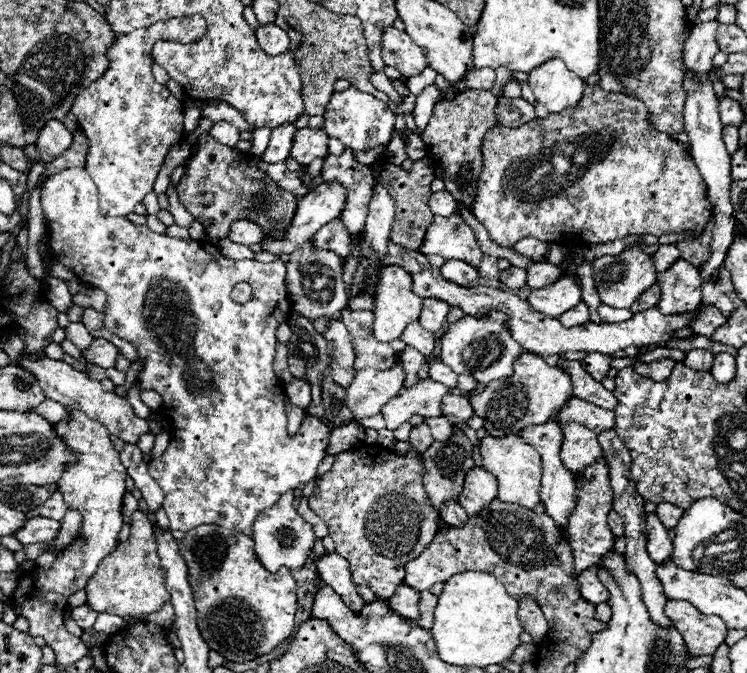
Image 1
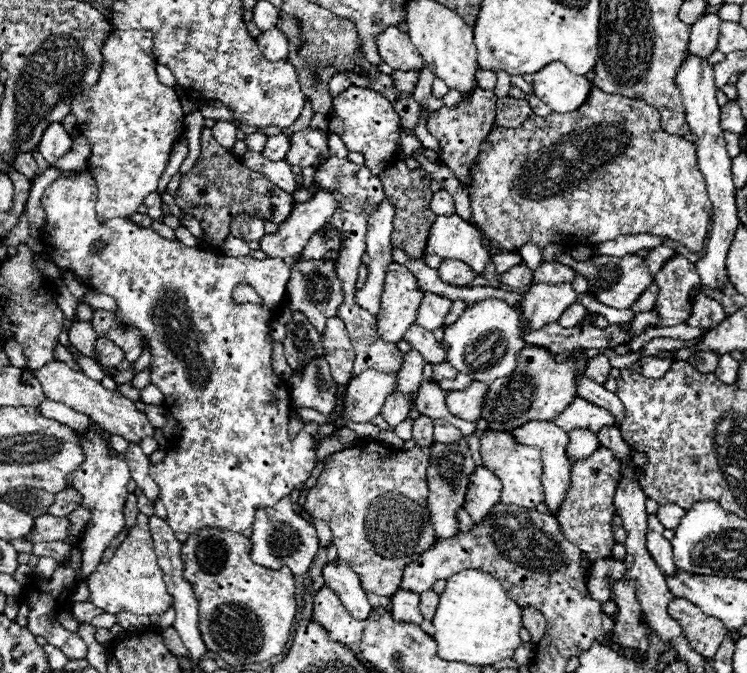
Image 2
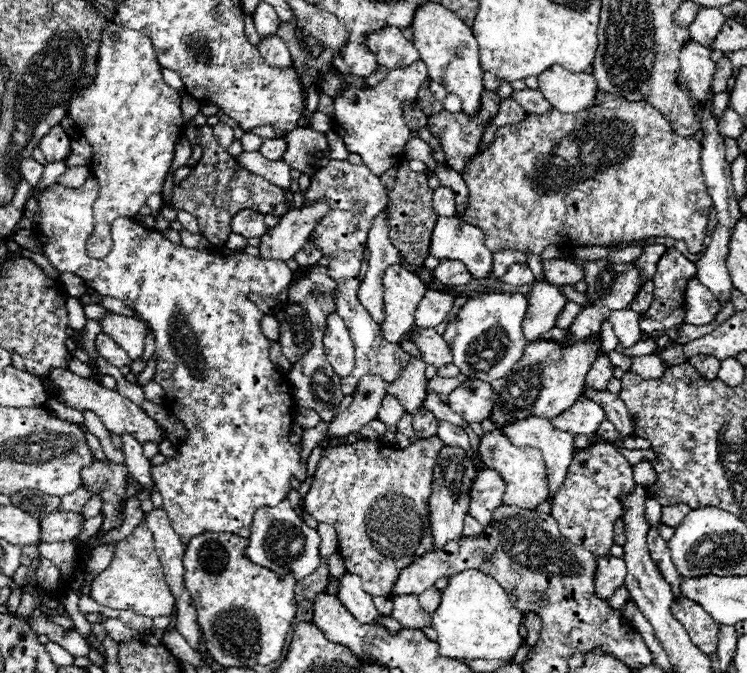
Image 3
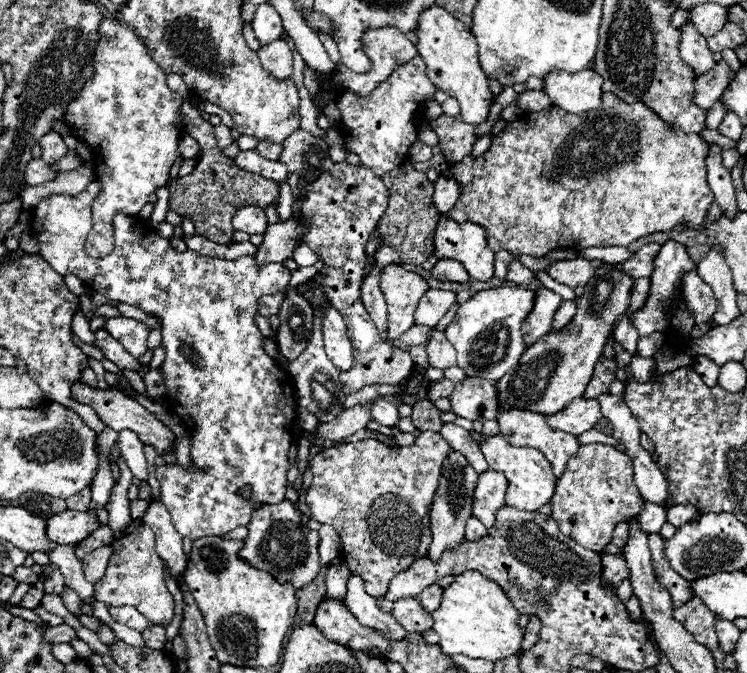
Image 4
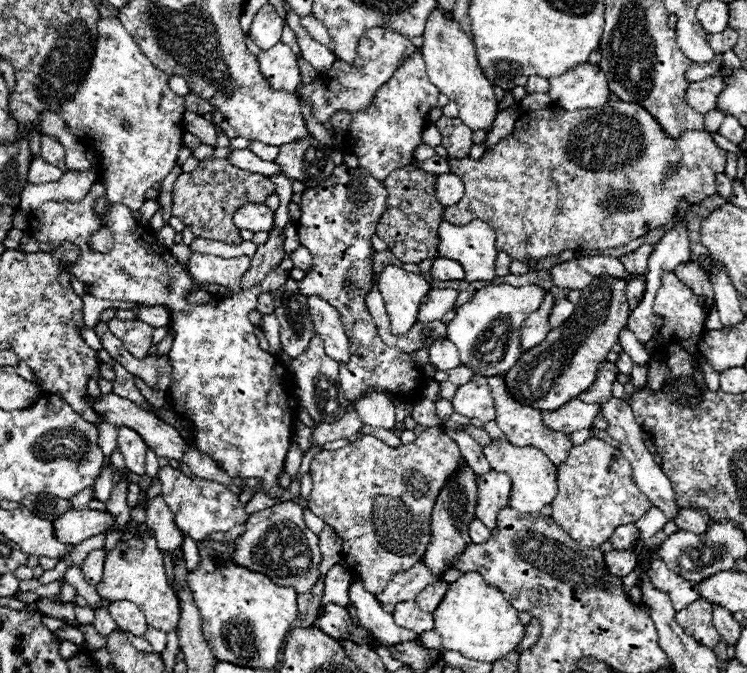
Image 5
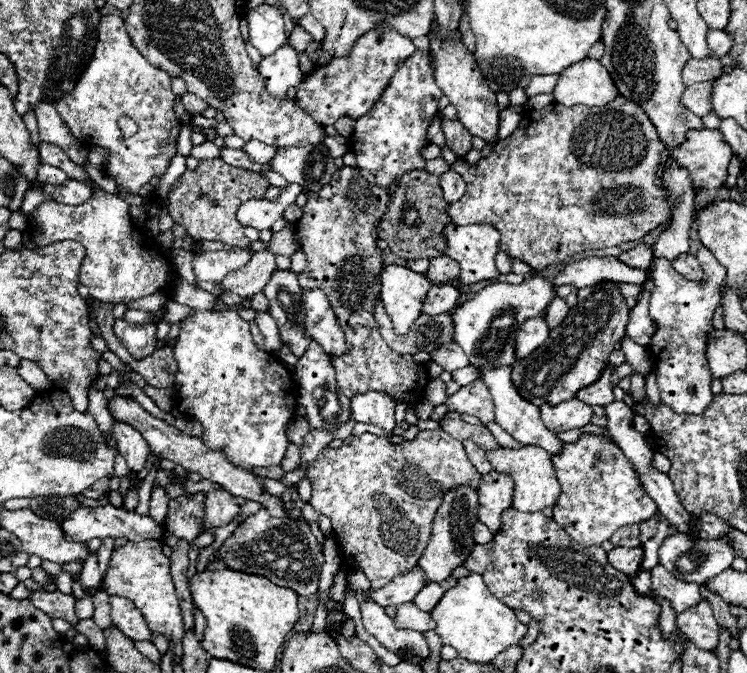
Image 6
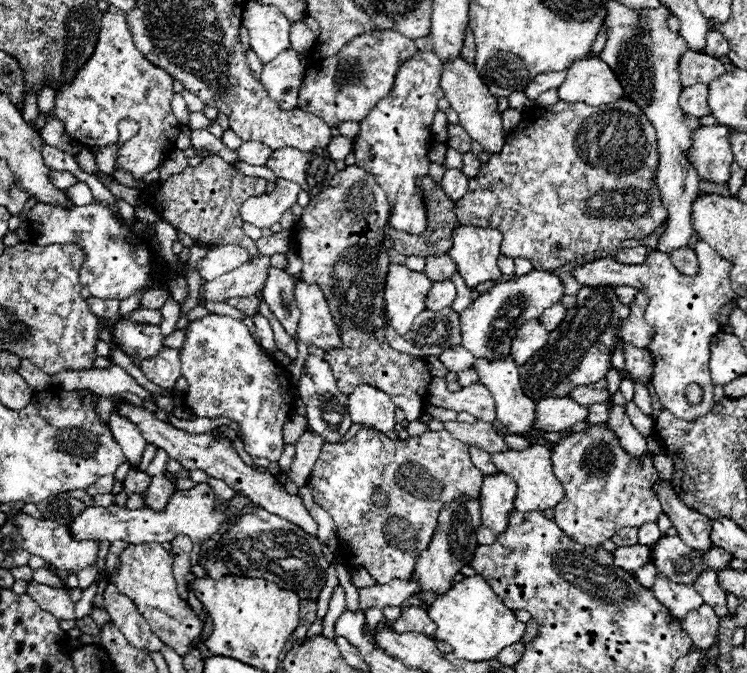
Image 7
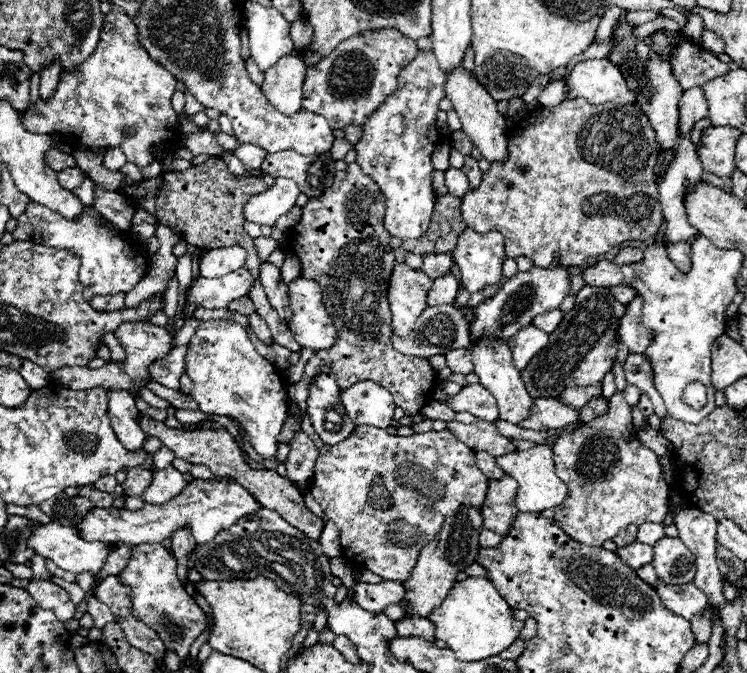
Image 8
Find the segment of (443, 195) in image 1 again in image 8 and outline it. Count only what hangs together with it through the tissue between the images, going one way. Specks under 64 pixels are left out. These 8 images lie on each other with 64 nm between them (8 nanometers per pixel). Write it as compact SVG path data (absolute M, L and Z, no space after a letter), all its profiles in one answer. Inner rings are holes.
M448 168L446 170L446 186L448 186L448 192L452 196L462 198L468 192L468 178L466 178L466 174L462 170Z

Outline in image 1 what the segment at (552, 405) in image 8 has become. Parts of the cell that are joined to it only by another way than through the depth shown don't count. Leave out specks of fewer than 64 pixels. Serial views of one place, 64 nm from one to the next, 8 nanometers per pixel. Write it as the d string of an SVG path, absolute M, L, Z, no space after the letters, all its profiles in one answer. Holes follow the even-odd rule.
M572 398L568 406L560 410L560 414L556 416L556 422L578 422L588 430L600 434L604 430L614 428L614 418L616 414L612 410L604 410L594 404L588 404L586 400Z

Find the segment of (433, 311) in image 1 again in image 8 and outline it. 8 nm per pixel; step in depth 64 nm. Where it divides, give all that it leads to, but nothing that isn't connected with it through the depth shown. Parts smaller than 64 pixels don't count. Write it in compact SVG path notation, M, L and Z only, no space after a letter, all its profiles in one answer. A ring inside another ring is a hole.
M448 272L440 278L434 280L434 286L432 290L428 292L428 306L442 306L442 304L452 304L456 300L456 294L458 294L458 280Z

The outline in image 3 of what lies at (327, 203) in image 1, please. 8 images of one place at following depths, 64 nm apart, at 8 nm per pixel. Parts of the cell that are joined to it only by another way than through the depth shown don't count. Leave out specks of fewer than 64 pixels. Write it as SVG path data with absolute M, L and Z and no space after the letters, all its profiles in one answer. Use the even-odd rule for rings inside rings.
M324 200L316 202L310 208L294 208L280 222L270 228L260 240L260 258L268 260L288 260L308 242L310 232L318 224L318 220L328 212L328 204Z

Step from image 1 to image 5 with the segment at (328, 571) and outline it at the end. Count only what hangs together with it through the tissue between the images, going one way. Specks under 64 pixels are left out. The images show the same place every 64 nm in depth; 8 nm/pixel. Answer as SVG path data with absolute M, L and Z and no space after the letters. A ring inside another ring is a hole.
M362 580L354 582L350 586L350 602L356 606L358 610L358 618L360 624L370 630L370 634L380 640L384 646L394 646L394 644L402 644L402 642L410 642L410 640L418 640L416 632L410 632L406 628L400 628L392 614L382 610L382 604L374 598L374 594L364 590Z

